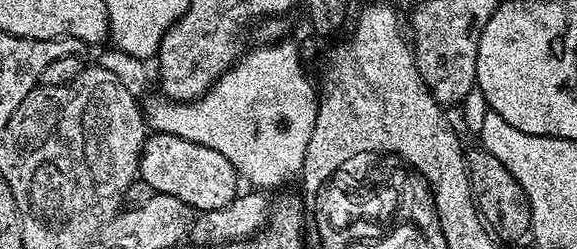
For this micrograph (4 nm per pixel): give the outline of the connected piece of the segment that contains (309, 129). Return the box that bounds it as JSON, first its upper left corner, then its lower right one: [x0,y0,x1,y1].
[144,40,319,192]

